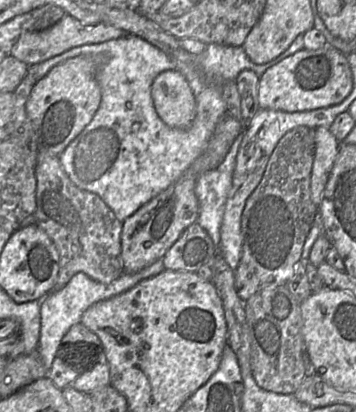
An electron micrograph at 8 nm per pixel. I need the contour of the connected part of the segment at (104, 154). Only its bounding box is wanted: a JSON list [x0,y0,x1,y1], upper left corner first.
[27,35,304,222]

